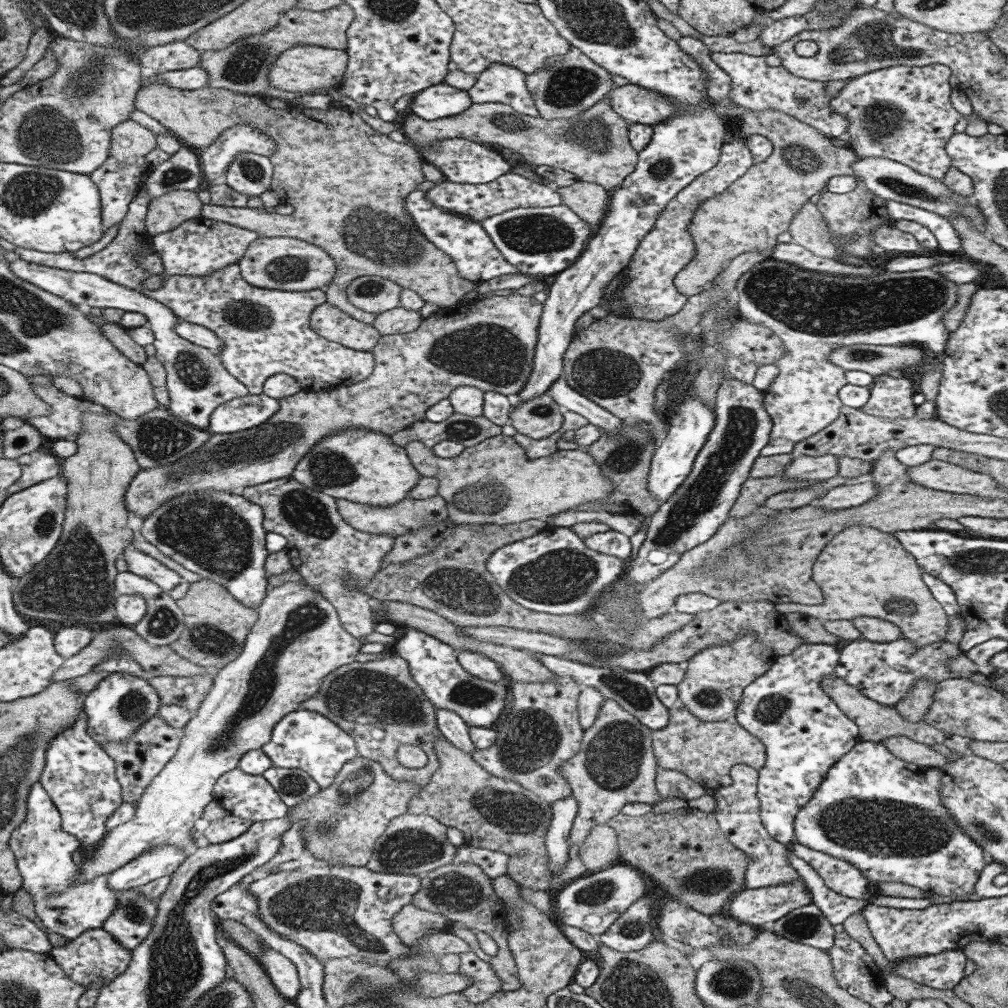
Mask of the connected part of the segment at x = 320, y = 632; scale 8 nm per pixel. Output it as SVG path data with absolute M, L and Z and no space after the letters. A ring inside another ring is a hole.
M304 580L285 581L276 588L268 588L257 612L257 621L246 637L240 656L225 664L214 676L214 686L183 728L176 754L135 803L136 813L132 820L108 830L94 852L84 853L83 864L79 864L78 883L106 877L158 845L170 844L189 853L195 822L202 817L206 805L214 800L213 788L217 778L234 770L245 752L262 748L271 739L274 725L289 712L298 710L300 703L315 696L327 674L354 662L363 646L360 639L344 630L333 604Z

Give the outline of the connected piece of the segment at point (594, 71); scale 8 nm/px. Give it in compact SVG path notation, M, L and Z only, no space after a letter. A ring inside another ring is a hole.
M570 47L565 55L548 59L543 66L526 75L525 81L539 116L546 120L574 118L608 96L615 86L612 74L576 47Z

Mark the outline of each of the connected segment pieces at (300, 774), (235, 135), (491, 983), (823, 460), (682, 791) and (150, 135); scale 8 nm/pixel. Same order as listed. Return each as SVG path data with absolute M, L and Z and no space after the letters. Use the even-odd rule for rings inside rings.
M273 766L262 775L276 789L288 808L312 798L321 789L304 769Z
M238 124L199 152L204 180L208 180L210 185L223 181L227 166L240 153L251 152L270 158L276 149L276 141L268 135L262 134L252 126Z
M471 951L458 957L461 961L457 972L467 974L473 980L470 986L460 992L468 1002L484 1002L501 989L501 980L489 962L482 961Z
M799 454L790 463L788 469L778 477L786 480L802 480L802 482L822 482L839 474L839 458L834 455L806 456Z
M659 769L655 785L663 797L682 797L684 800L692 800L707 794L703 786L676 770Z
M129 118L112 130L110 154L119 164L141 161L156 147L156 134Z

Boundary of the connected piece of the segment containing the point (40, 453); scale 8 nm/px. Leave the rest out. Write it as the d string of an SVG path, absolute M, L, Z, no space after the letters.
M36 450L17 458L22 476L7 490L7 496L30 488L35 484L51 480L62 472L61 459L46 450Z

